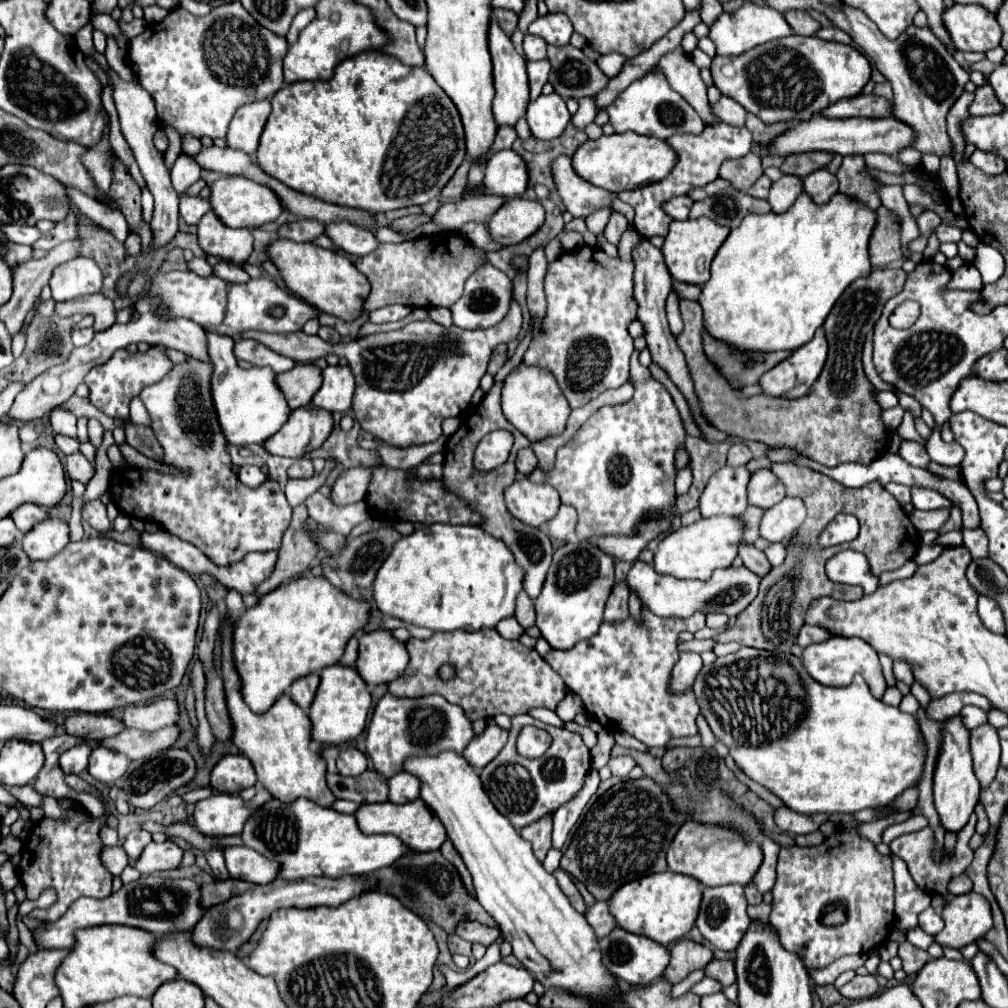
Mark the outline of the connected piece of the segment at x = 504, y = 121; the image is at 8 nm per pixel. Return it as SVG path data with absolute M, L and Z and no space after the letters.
M492 17L488 25L488 49L492 57L492 69L494 69L494 87L496 97L492 103L494 119L498 125L516 125L516 121L524 115L528 105L528 75L526 75L526 59L520 57L510 41L510 37L500 29L498 21Z

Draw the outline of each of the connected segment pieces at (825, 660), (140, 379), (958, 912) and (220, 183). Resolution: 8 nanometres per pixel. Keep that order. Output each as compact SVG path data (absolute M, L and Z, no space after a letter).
M830 637L822 643L814 643L804 649L802 663L808 671L808 675L826 687L844 687L852 681L856 673L864 677L864 681L870 687L870 693L880 699L880 695L886 691L884 687L884 675L878 663L878 653L872 649L872 645L864 643L862 639L848 639L848 637Z
M150 347L146 353L130 355L126 349L120 349L112 355L112 359L104 365L96 365L84 379L90 387L90 403L96 405L102 413L114 419L128 419L128 403L132 397L140 395L140 391L148 385L158 383L172 369L172 361L164 355L164 347Z
M974 891L950 899L942 909L942 919L946 927L934 939L954 949L978 941L992 929L990 903Z
M222 177L214 183L210 183L210 207L212 207L214 215L226 227L232 227L232 229L262 227L262 225L278 219L278 215L284 211L280 207L280 201L276 199L276 195L272 195L272 191L268 191L268 187L264 187L260 183L252 183L250 179L240 179L240 177Z

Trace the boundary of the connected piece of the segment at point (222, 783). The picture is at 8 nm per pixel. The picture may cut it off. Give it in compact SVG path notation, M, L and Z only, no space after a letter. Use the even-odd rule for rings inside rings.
M226 755L212 769L210 783L220 793L236 795L256 783L256 773L244 755Z

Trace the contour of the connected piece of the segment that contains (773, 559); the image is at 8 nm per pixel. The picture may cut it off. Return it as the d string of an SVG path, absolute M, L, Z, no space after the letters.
M770 543L764 549L764 553L766 553L766 557L768 557L768 561L772 565L780 565L784 561L784 557L786 557L786 551L784 551L784 545L782 543Z

